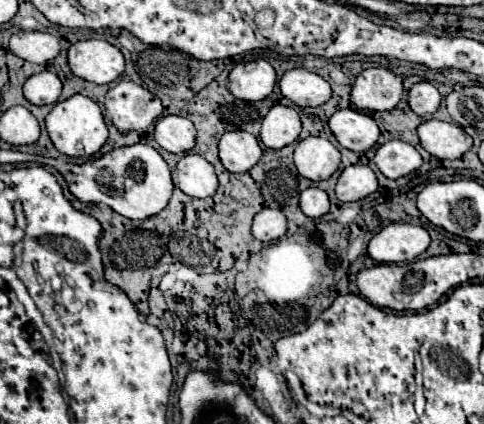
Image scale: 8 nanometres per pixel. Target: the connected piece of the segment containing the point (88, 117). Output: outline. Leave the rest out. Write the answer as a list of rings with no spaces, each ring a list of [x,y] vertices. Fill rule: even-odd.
[[[73,95],[65,101],[59,101],[53,107],[53,111],[47,115],[45,123],[47,123],[47,133],[49,133],[55,149],[69,157],[91,157],[105,145],[105,141],[109,137],[109,131],[107,131],[99,105],[85,95]]]

